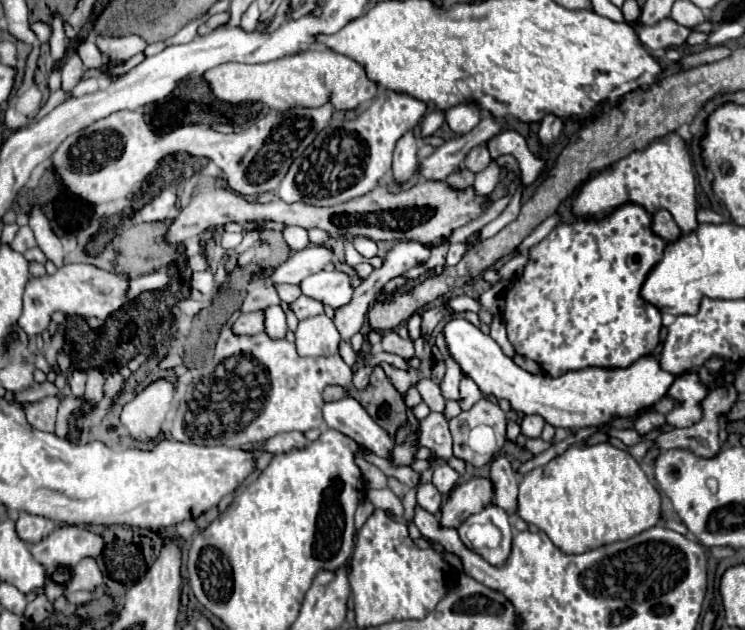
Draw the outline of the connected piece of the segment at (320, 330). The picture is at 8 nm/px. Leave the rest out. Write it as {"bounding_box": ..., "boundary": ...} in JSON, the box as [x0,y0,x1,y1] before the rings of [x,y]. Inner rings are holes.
{"bounding_box":[294,315,340,357],"boundary":[[[316,315],[300,321],[294,335],[300,357],[328,357],[338,353],[340,335],[332,319],[326,315]]]}

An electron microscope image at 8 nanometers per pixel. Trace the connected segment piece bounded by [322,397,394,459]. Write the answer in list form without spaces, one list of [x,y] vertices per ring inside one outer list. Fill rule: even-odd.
[[[344,397],[340,401],[324,403],[322,413],[328,427],[356,439],[358,443],[374,451],[378,457],[384,459],[390,457],[394,441],[382,427],[378,427],[372,421],[372,417],[362,409],[362,405],[354,397]]]

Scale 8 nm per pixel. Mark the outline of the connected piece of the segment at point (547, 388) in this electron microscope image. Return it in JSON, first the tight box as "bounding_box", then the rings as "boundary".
{"bounding_box":[444,319,674,429],"boundary":[[[466,319],[448,321],[444,325],[444,341],[452,359],[478,385],[482,395],[506,399],[518,413],[542,415],[552,427],[582,429],[608,423],[616,415],[636,415],[640,409],[662,399],[674,381],[674,375],[662,371],[654,357],[642,357],[626,369],[588,367],[582,371],[570,371],[562,377],[550,377],[544,373],[530,375],[506,357],[490,335],[482,333]]]}

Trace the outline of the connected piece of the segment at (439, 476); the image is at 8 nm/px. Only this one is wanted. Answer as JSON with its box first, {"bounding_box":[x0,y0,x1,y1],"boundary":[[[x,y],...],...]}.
{"bounding_box":[432,463,460,495],"boundary":[[[444,463],[444,465],[440,465],[440,467],[434,469],[432,483],[436,485],[436,489],[438,489],[442,495],[448,495],[448,493],[454,489],[454,485],[458,483],[458,477],[460,477],[460,475],[458,475],[448,463]]]}

